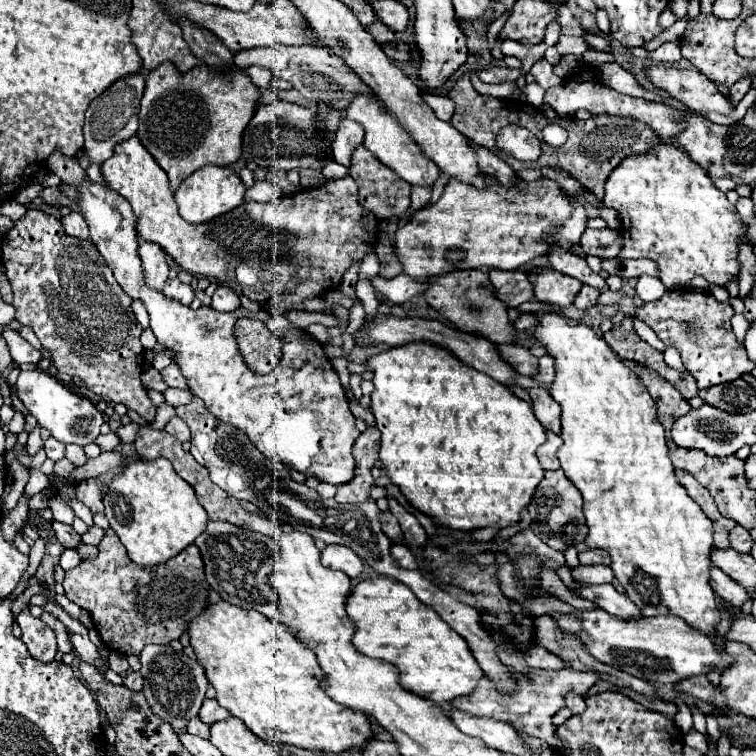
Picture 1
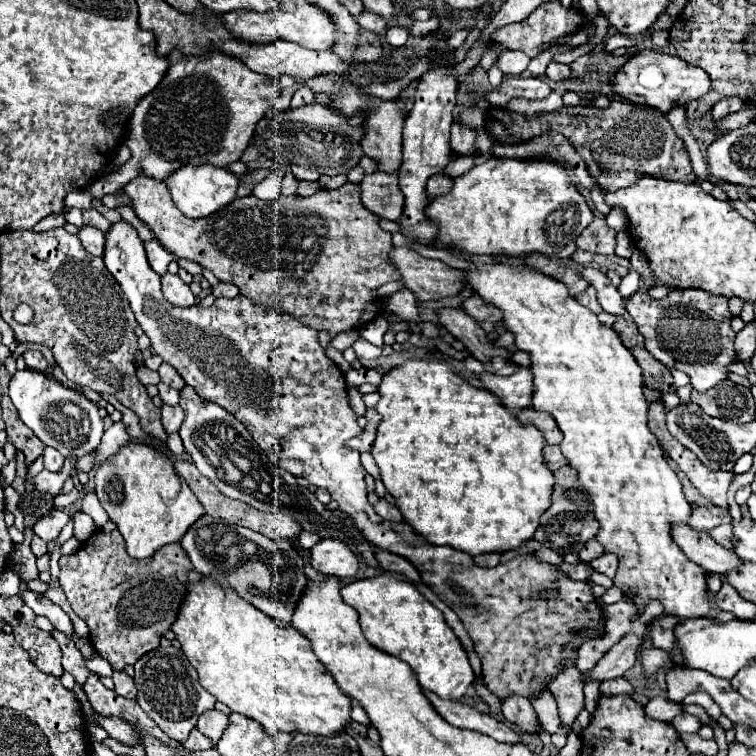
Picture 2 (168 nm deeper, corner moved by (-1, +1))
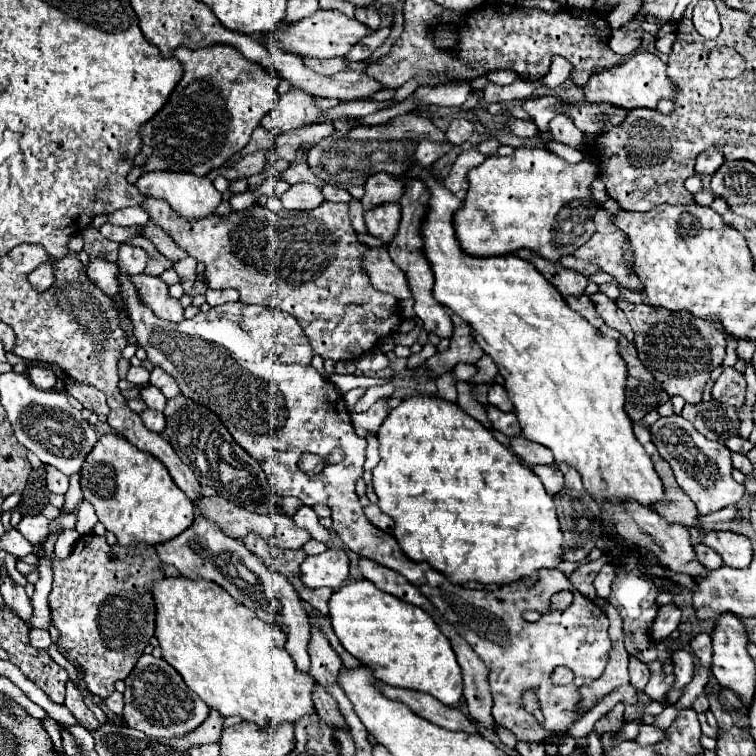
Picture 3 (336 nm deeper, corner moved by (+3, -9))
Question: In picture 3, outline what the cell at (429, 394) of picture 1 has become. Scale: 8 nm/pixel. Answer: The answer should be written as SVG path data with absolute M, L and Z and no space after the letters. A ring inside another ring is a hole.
M407 396L401 400L401 404L397 408L389 410L387 418L383 420L383 424L377 432L377 440L379 440L379 454L381 454L379 464L373 468L373 488L379 498L377 506L393 518L393 522L395 522L393 536L397 538L401 550L411 560L429 562L435 570L447 574L447 578L457 584L477 580L481 584L501 584L501 586L515 582L523 576L529 576L535 580L537 570L555 568L559 564L563 534L559 530L559 520L555 514L553 498L547 494L547 490L543 488L537 474L533 474L533 470L527 464L523 464L507 446L503 446L499 440L495 440L493 432L487 426L483 426L479 420L469 416L457 402L447 402L437 396Z

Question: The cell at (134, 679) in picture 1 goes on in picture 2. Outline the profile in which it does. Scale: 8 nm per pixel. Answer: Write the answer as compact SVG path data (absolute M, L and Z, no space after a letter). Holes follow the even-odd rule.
M113 672L113 682L115 682L115 692L123 698L135 698L137 688L133 684L133 678L129 678L125 672Z

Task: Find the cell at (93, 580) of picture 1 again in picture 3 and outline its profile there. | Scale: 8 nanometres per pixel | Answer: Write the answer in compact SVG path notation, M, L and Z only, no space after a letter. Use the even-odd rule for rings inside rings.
M91 532L77 540L69 558L53 560L53 576L49 608L61 634L59 650L85 670L87 688L95 696L107 698L115 692L115 682L131 674L137 656L155 634L151 584L165 578L161 558L153 546L131 550L121 544L109 546L105 536Z

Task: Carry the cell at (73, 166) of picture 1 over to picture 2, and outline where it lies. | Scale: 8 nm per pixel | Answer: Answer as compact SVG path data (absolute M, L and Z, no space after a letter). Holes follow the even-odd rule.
M177 48L167 60L167 76L151 96L145 96L137 104L131 116L125 138L125 144L131 150L131 160L123 164L119 172L111 172L105 179L97 178L85 188L94 198L116 193L139 174L161 180L185 164L229 166L241 158L257 122L273 106L273 100L281 90L277 78L257 74L241 60L221 52L185 56Z

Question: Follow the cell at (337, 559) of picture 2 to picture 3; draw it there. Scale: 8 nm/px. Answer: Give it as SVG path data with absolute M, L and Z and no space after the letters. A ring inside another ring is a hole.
M327 548L323 554L307 556L301 564L301 580L309 588L341 588L349 578L349 558L343 550Z

